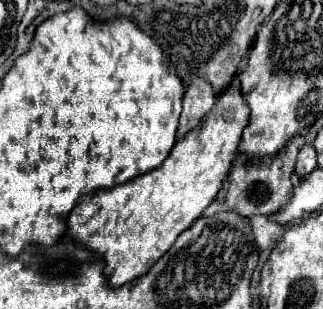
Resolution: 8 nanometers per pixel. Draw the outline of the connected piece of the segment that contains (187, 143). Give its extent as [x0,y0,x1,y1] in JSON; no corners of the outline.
[65,81,249,287]

